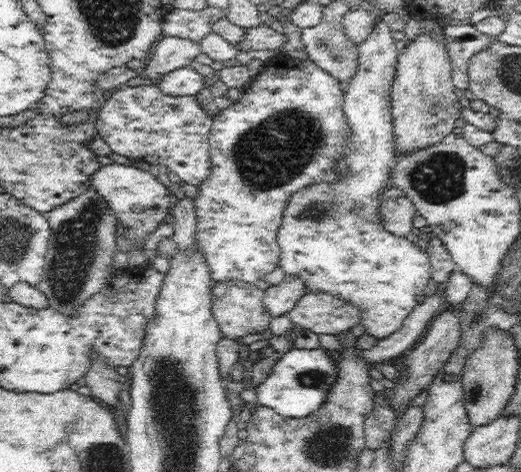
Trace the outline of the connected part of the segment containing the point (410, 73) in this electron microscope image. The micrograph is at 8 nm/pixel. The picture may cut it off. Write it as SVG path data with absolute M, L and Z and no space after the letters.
M443 32L433 37L431 34L419 34L400 52L395 78L392 82L391 118L396 139L396 155L405 156L415 150L425 150L433 144L441 142L445 136L453 132L455 120L460 117L461 105L455 95L456 86L452 82L452 68L449 53L443 43Z

